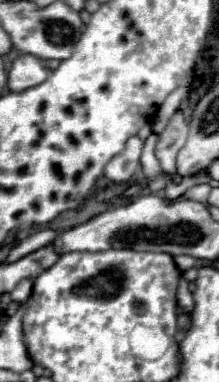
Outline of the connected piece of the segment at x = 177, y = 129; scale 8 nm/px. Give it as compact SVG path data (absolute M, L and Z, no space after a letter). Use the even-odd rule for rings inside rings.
M176 110L164 132L158 134L156 142L156 156L162 164L162 170L176 184L182 182L182 176L178 176L176 172L176 154L186 144L186 138L188 138L188 122L184 118L184 112Z

